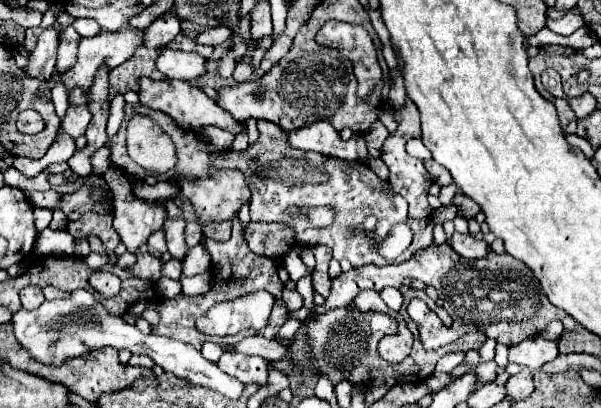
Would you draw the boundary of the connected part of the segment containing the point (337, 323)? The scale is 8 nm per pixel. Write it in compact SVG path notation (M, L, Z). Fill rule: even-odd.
M407 289L403 293L405 301L403 301L399 313L405 319L409 329L414 333L413 351L401 363L387 363L385 359L379 357L377 343L389 333L389 323L387 323L389 317L385 313L375 313L375 311L373 313L371 311L361 313L355 305L349 305L349 307L343 307L343 309L333 309L333 311L327 311L323 315L317 315L317 317L309 319L309 323L307 323L307 337L309 337L309 349L311 349L311 369L315 369L319 375L327 375L333 385L337 385L337 383L341 383L345 379L351 385L361 385L363 383L365 387L381 387L381 385L393 387L397 383L421 383L423 379L427 379L435 371L437 359L443 357L445 353L479 349L485 343L487 337L483 333L475 331L475 333L467 333L467 335L459 337L457 341L453 341L453 343L449 343L445 347L439 347L435 351L425 351L419 338L417 325L407 313L407 303L413 297L423 299L429 305L429 309L439 315L443 325L451 327L449 313L443 307L437 307L435 301L431 301L427 297L427 293L417 291L417 289Z

